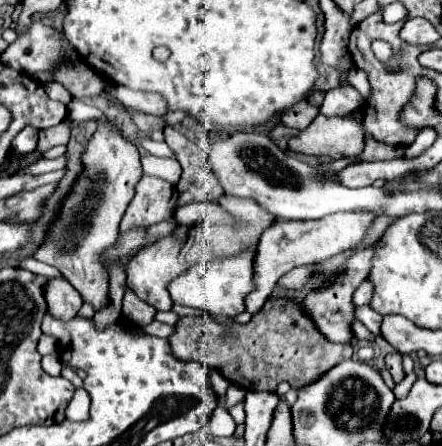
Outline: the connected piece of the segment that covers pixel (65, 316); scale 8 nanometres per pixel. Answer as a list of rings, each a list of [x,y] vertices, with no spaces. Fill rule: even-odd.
[[[60,277],[60,279],[50,279],[46,283],[46,301],[48,301],[48,313],[54,317],[54,319],[60,319],[60,321],[68,321],[68,319],[74,319],[78,309],[82,307],[82,301],[80,301],[80,295],[76,293],[76,289],[72,289],[72,285]]]

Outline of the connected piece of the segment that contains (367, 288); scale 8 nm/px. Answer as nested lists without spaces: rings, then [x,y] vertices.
[[[364,281],[364,283],[356,289],[356,293],[354,293],[354,305],[356,305],[356,307],[368,305],[370,299],[372,299],[372,293],[374,293],[372,281]]]

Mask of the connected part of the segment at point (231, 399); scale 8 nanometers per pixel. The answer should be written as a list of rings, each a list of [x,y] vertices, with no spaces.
[[[230,385],[226,392],[226,408],[231,408],[236,403],[242,402],[245,399],[246,391],[237,385]]]

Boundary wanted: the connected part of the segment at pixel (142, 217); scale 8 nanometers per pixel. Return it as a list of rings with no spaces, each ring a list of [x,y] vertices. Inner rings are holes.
[[[144,175],[136,185],[136,195],[120,221],[120,233],[138,227],[150,227],[168,219],[172,215],[172,209],[176,209],[176,201],[178,191],[172,191],[172,185],[168,181]]]

